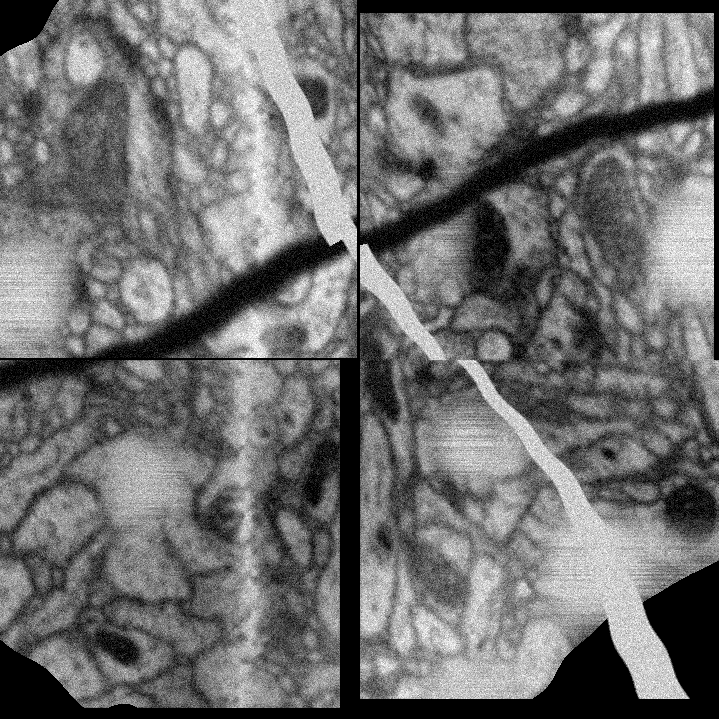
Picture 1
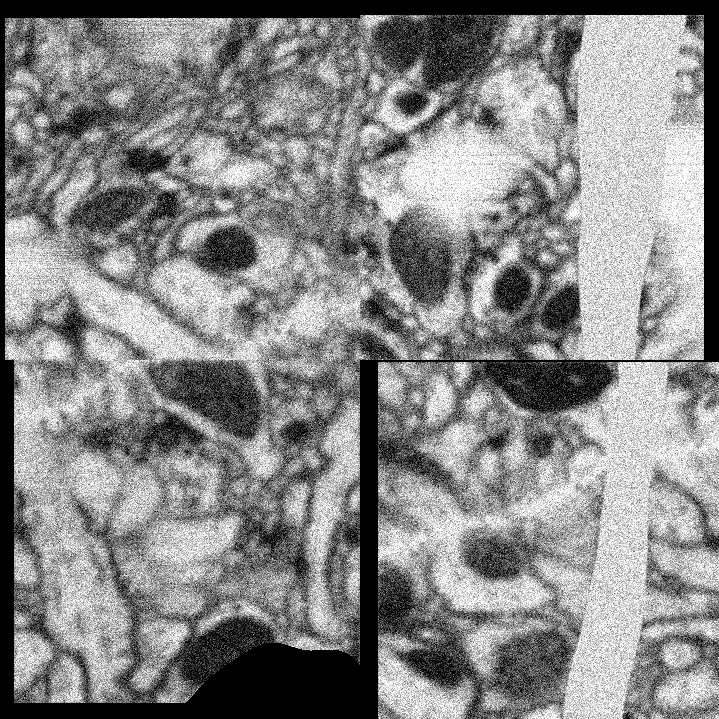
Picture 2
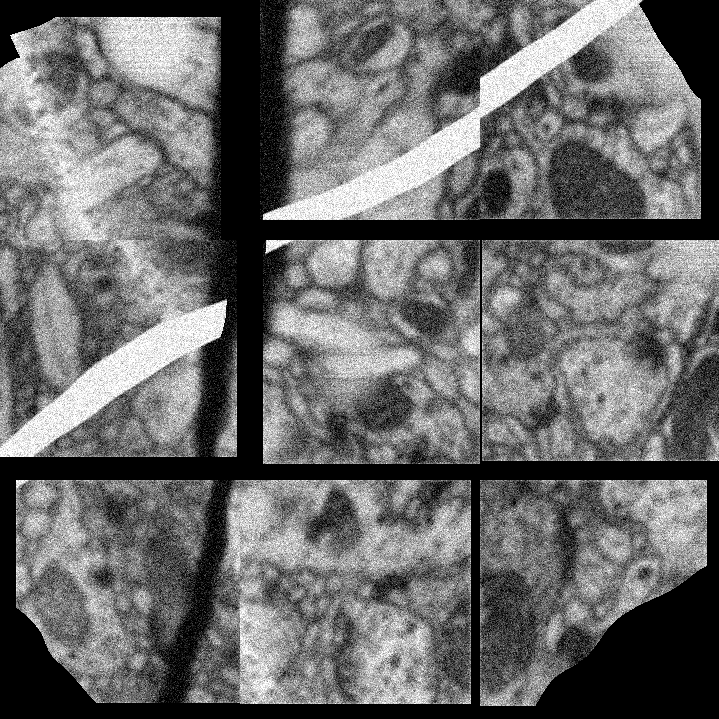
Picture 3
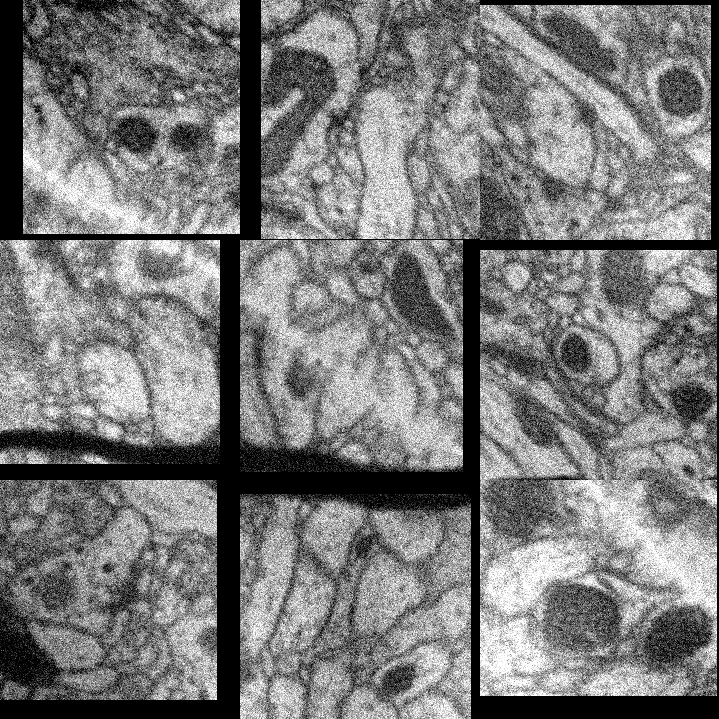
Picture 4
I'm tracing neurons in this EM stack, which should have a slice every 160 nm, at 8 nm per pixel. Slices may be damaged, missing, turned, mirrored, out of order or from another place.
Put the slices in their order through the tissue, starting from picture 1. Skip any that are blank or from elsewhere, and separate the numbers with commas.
1, 4, 3, 2

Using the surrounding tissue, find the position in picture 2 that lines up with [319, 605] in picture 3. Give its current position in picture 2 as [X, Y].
[234, 100]

